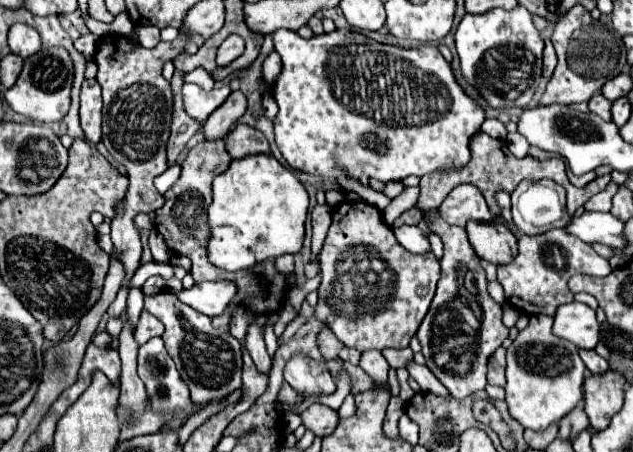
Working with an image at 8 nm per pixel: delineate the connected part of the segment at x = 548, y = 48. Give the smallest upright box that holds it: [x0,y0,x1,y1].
[542,39,556,79]

